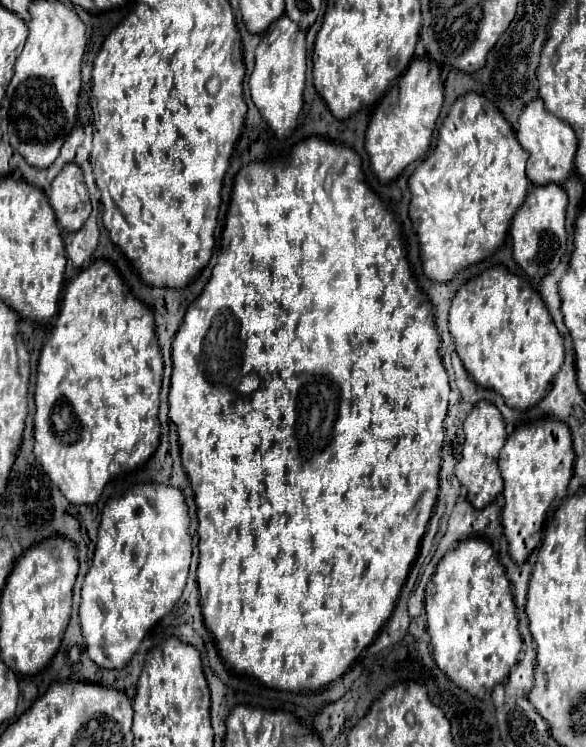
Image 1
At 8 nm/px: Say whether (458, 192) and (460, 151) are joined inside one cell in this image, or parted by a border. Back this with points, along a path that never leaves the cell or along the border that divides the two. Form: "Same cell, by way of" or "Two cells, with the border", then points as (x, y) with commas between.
Same cell, by way of (455, 187)

